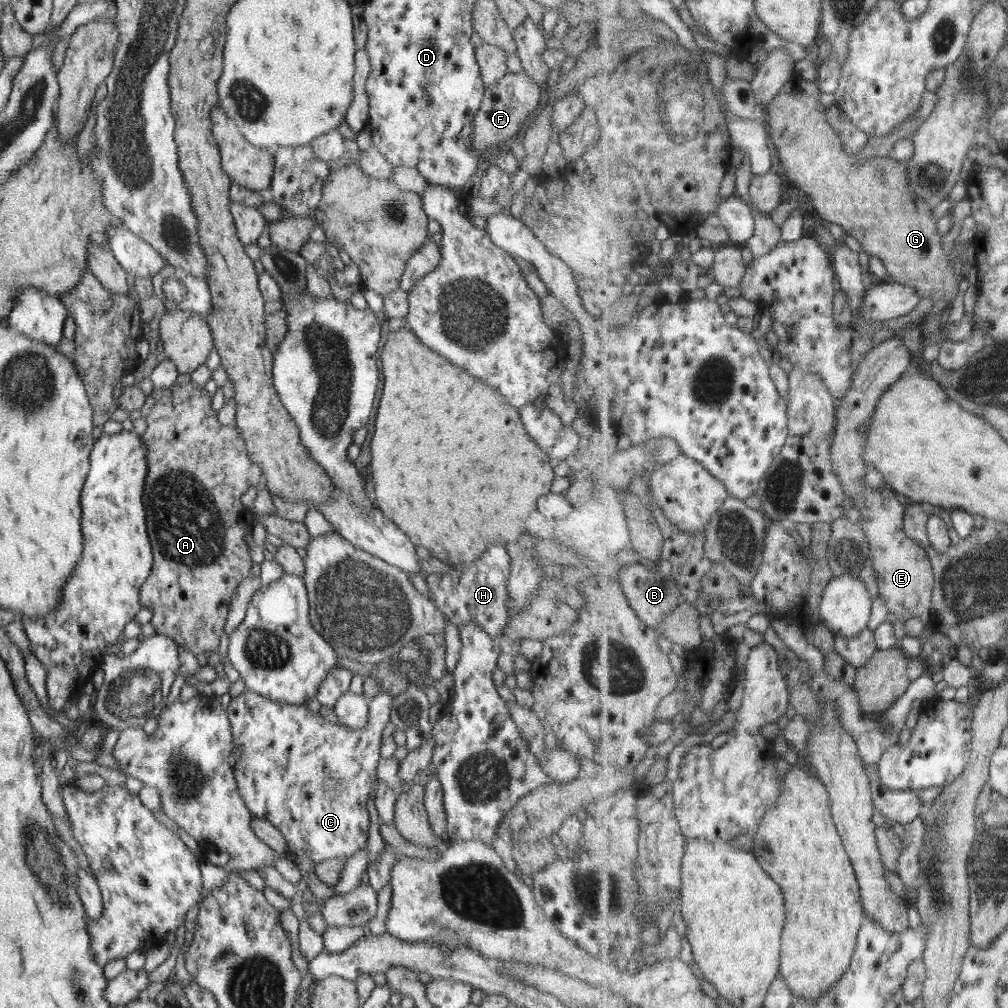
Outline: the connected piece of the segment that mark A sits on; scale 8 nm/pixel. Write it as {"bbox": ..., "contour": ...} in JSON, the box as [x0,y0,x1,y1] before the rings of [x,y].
{"bbox":[140,381,262,655],"contour":[[[190,381],[186,385],[174,384],[174,386],[165,390],[154,388],[152,394],[146,397],[146,403],[141,412],[148,425],[142,437],[148,473],[146,473],[146,481],[144,481],[144,489],[142,489],[142,502],[144,502],[144,510],[146,510],[146,531],[148,538],[150,538],[150,544],[152,544],[154,564],[150,575],[146,577],[146,581],[142,583],[140,588],[140,606],[152,610],[151,622],[156,633],[174,639],[179,645],[182,645],[186,650],[196,655],[208,650],[217,650],[224,624],[226,624],[232,594],[238,588],[238,584],[244,578],[250,576],[250,567],[253,560],[250,556],[250,550],[248,550],[248,544],[246,544],[246,536],[250,533],[253,526],[254,515],[249,508],[242,504],[241,496],[250,487],[258,485],[262,472],[256,464],[253,464],[248,459],[244,438],[239,434],[238,428],[234,427],[233,424],[229,427],[224,427],[218,422],[216,412],[212,411],[212,397],[204,391],[204,388],[197,388]]]}

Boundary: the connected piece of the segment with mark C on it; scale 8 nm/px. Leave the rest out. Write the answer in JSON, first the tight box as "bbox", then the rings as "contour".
{"bbox":[227,689,394,866],"contour":[[[250,689],[245,690],[239,696],[232,697],[227,708],[228,720],[230,720],[230,730],[232,730],[233,746],[240,746],[240,760],[232,761],[234,778],[236,784],[248,808],[254,817],[267,820],[274,828],[278,828],[280,834],[286,840],[288,853],[291,856],[306,856],[310,863],[314,866],[328,861],[330,858],[346,858],[350,860],[355,852],[366,849],[368,838],[368,826],[370,826],[370,812],[368,811],[368,798],[372,784],[379,778],[376,777],[376,768],[378,768],[378,760],[380,760],[380,746],[382,746],[382,732],[388,726],[389,716],[391,713],[394,696],[388,692],[382,692],[378,696],[370,700],[368,704],[368,723],[360,729],[354,730],[346,725],[332,724],[326,721],[322,716],[317,716],[314,711],[310,711],[306,706],[294,705],[290,703],[282,703],[274,699],[266,698]]]}

